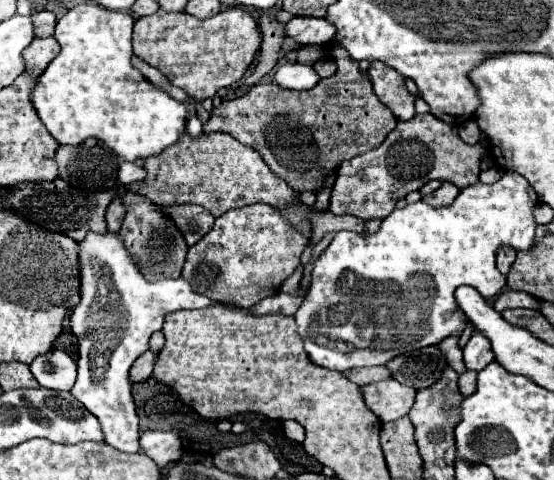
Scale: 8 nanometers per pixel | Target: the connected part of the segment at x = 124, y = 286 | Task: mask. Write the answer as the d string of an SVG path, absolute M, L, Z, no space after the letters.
M91 233L79 241L79 303L69 315L69 325L73 335L77 337L79 345L79 359L77 359L77 381L71 389L71 395L83 403L83 407L93 413L105 435L105 441L111 447L117 447L125 453L139 451L139 419L135 413L135 403L131 395L131 381L129 369L133 361L149 349L149 337L163 327L167 313L181 311L181 309L201 309L209 307L213 301L205 295L199 295L191 289L191 285L179 279L161 279L149 283L141 271L135 267L129 251L123 247L123 237L119 233Z

